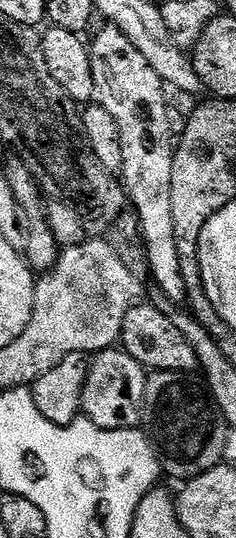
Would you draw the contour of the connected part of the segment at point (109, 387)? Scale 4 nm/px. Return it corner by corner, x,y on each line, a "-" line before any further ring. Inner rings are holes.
109,349
97,351
91,356
88,364
88,376
82,393
82,415
98,425
101,431
130,431
139,428
142,423
142,412
144,409
144,394
146,393
146,381
149,372
130,353
123,349

